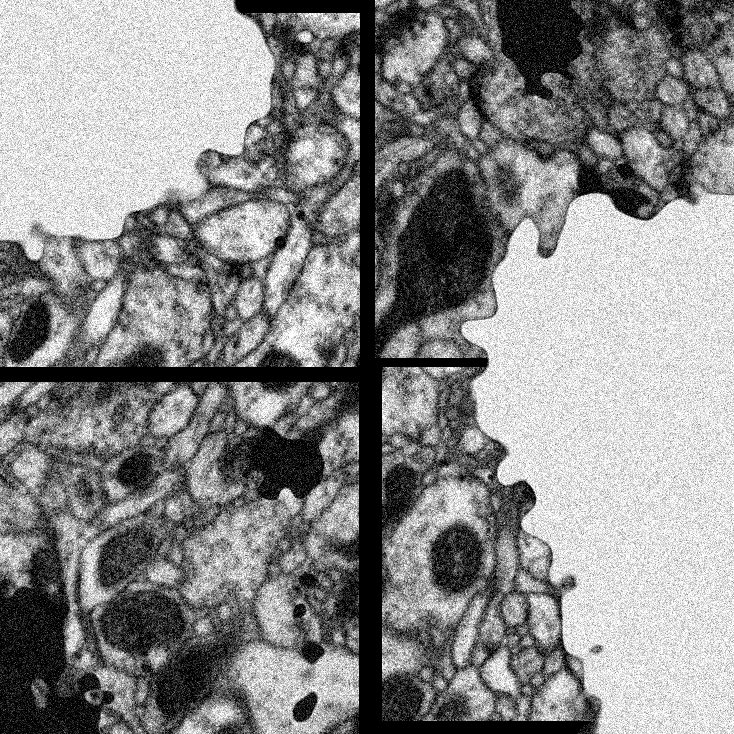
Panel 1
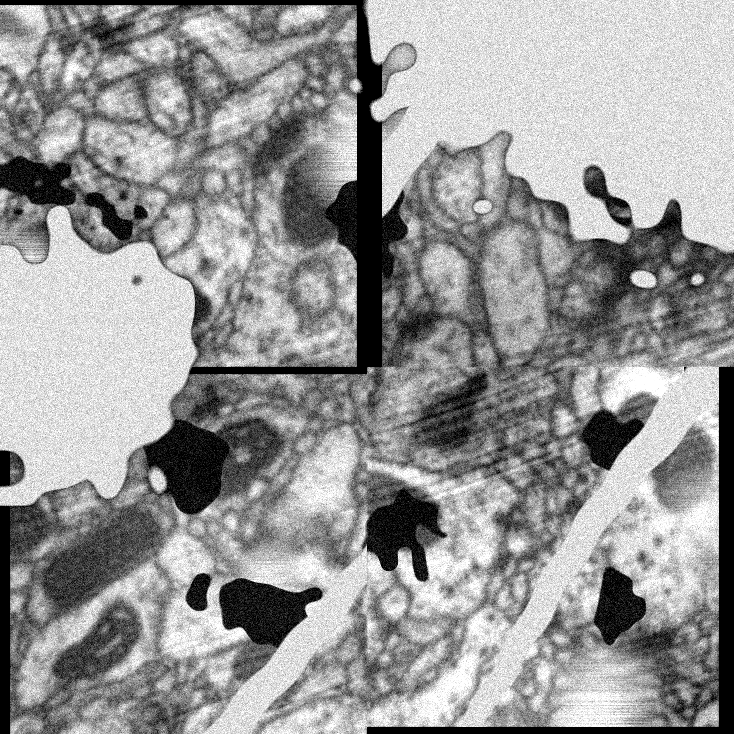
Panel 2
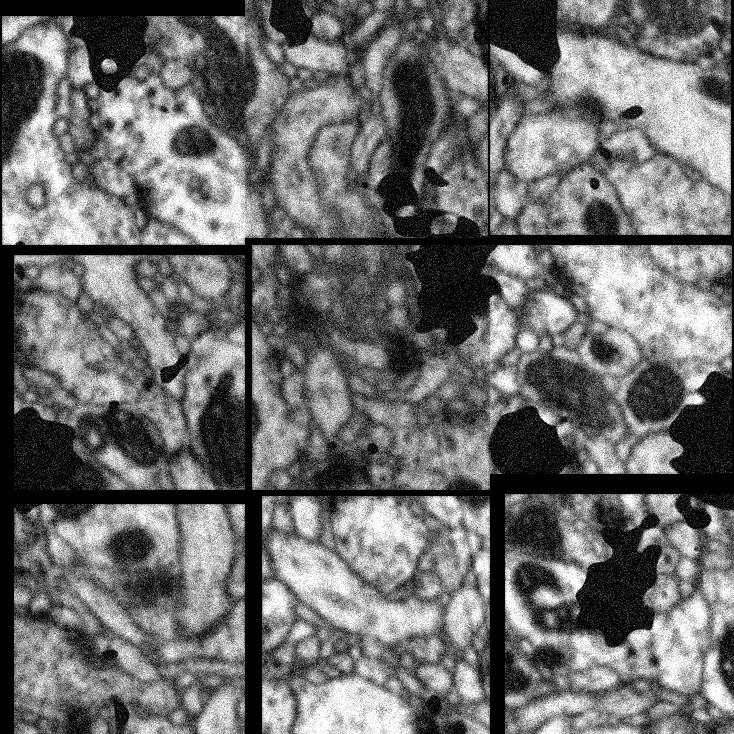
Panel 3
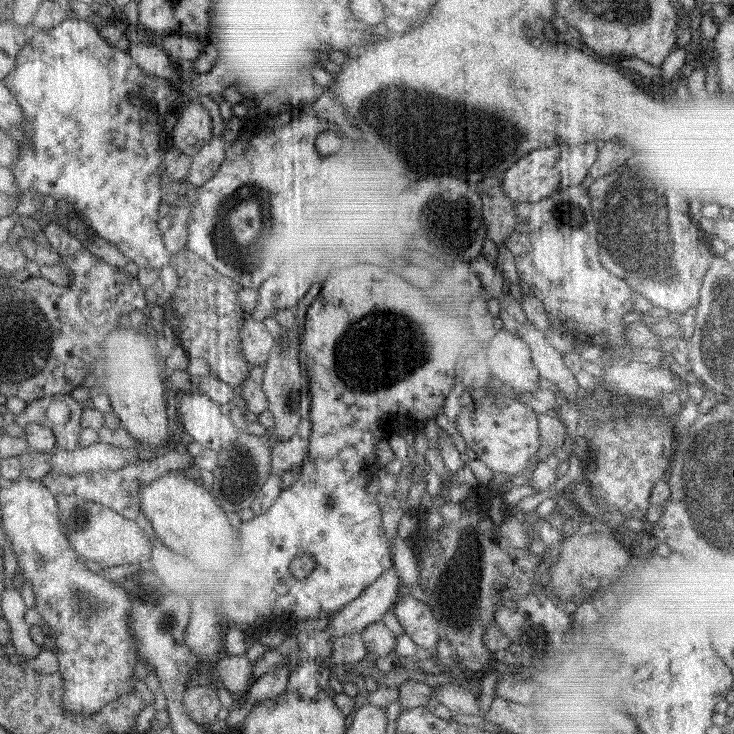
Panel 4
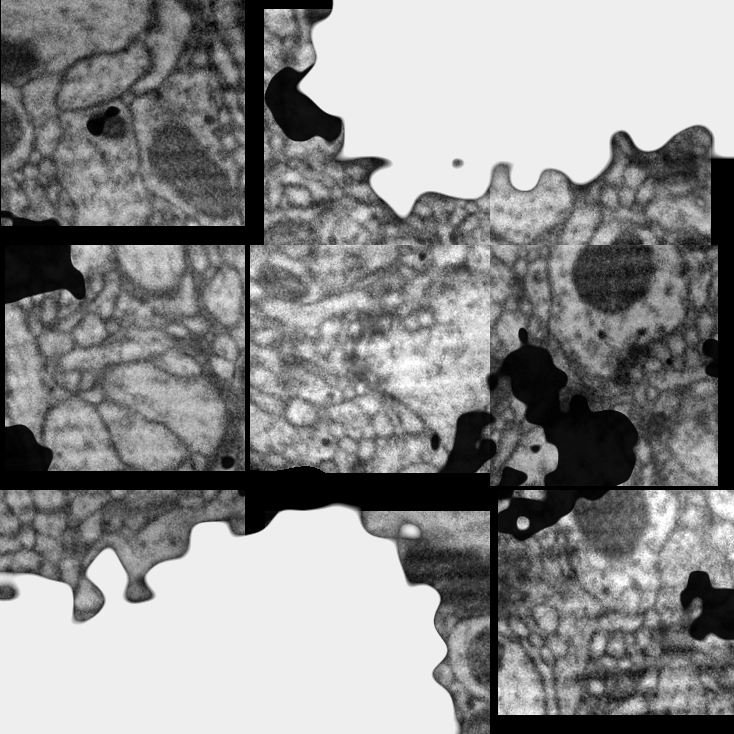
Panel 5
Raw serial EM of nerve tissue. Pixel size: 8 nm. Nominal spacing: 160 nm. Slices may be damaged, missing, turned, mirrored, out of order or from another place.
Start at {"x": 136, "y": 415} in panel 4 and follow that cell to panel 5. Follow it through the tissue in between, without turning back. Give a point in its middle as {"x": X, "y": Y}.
{"x": 151, "y": 251}

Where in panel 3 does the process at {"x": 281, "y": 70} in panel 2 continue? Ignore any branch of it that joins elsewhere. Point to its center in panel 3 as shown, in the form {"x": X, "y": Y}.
{"x": 304, "y": 50}

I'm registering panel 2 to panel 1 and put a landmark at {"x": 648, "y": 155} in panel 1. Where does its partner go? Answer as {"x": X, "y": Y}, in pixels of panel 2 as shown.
{"x": 537, "y": 496}

